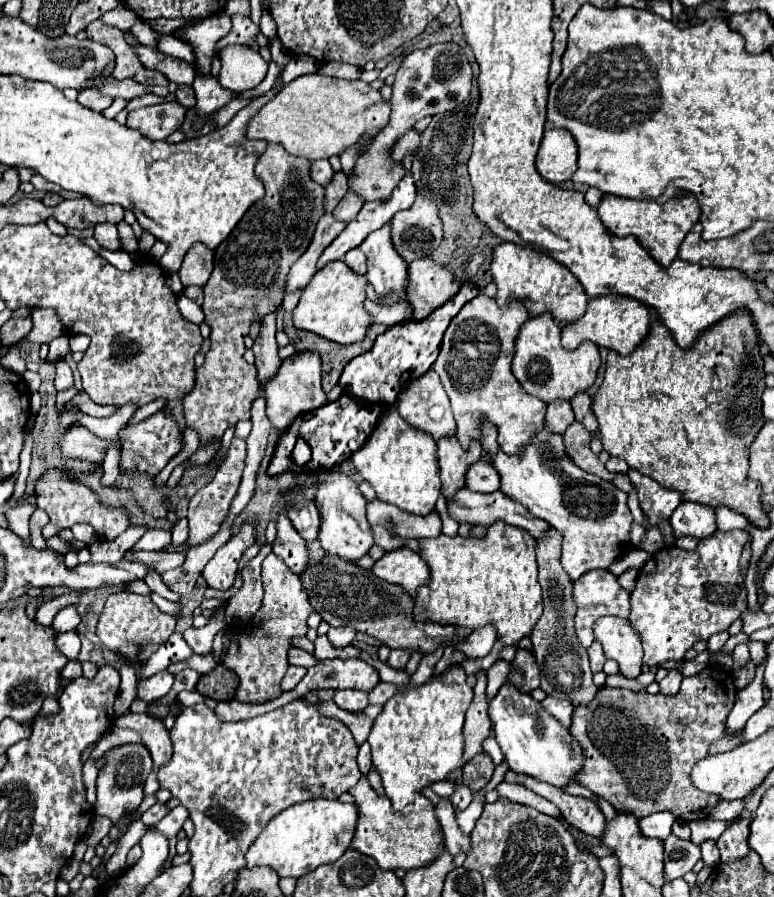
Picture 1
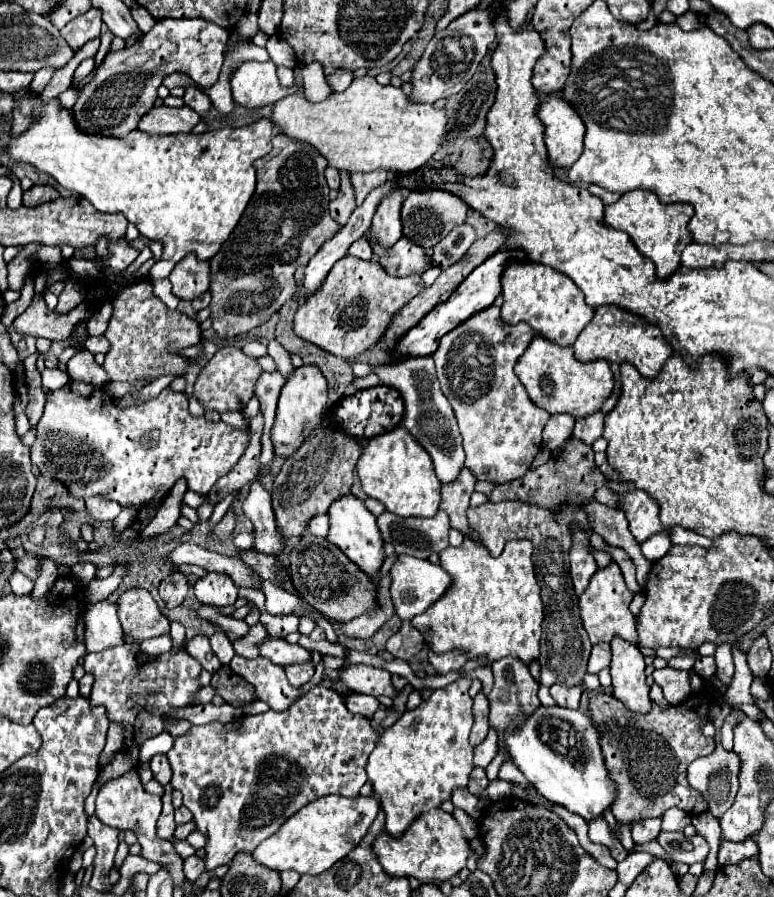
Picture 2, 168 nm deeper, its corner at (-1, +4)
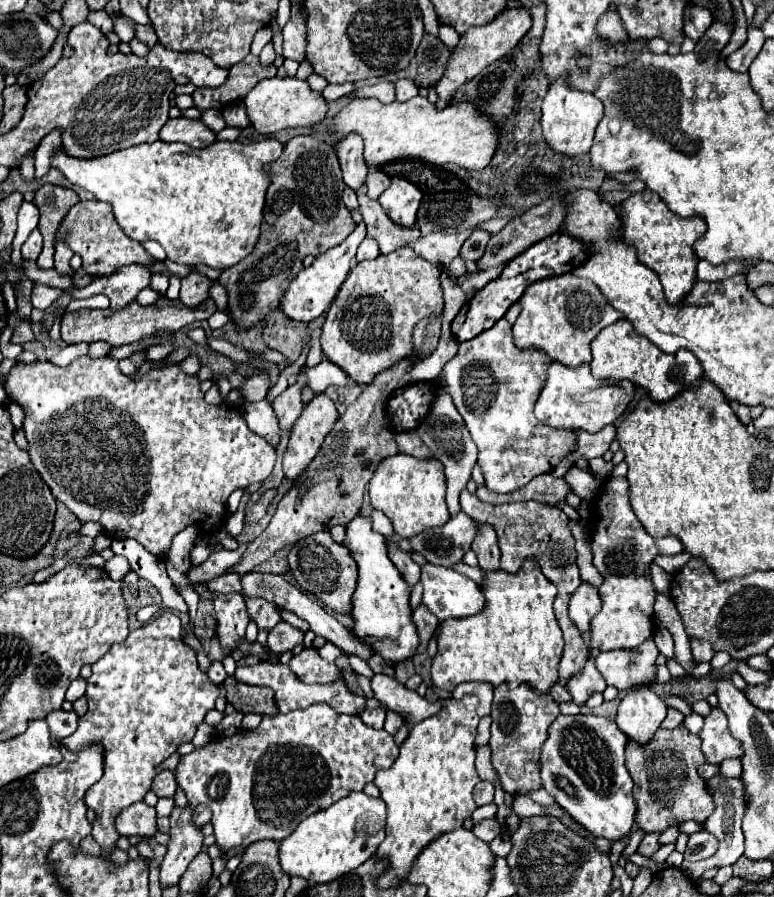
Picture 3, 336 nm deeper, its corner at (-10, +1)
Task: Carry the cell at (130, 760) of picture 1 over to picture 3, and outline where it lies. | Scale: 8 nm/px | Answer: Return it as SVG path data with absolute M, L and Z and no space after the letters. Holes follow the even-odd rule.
M144 801L132 803L130 807L122 809L116 815L116 831L120 835L136 835L136 837L154 837L158 827L156 827L156 809L146 805Z

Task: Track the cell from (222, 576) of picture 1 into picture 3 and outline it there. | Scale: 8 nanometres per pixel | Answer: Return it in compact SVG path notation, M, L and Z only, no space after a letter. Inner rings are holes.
M212 591L212 605L218 621L218 637L226 653L234 651L238 641L244 637L246 625L250 621L246 613L246 601L242 593L218 593Z

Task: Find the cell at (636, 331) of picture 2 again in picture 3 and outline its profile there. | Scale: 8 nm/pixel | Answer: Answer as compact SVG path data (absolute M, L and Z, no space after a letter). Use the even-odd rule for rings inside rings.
M620 319L598 333L598 337L592 341L590 369L596 379L628 379L644 387L658 403L672 399L672 395L680 393L686 387L698 385L698 379L704 375L700 361L696 361L696 357L692 357L688 349L678 349L674 355L668 355L652 341L638 335L628 319Z

